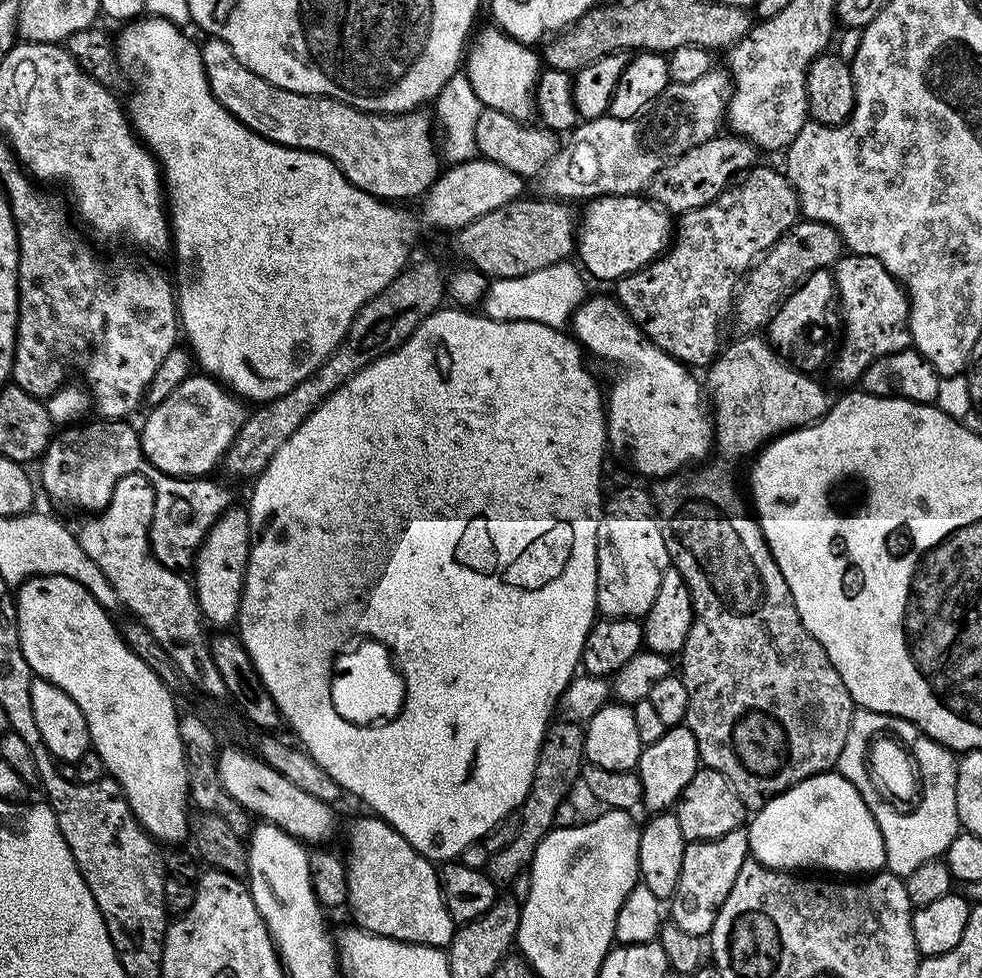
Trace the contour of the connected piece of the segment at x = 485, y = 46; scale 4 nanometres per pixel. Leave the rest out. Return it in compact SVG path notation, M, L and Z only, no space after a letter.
M489 26L478 32L467 45L462 71L468 76L479 102L490 110L502 110L502 114L510 114L510 118L515 120L531 121L534 116L536 80L542 71L541 53L535 47L506 35L501 28Z

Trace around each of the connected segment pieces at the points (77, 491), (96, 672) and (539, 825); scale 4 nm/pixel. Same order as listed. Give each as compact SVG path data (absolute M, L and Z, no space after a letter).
M96 418L93 424L84 423L88 422L65 427L53 435L38 461L38 484L42 492L44 487L44 492L50 499L57 500L60 504L69 504L72 508L85 508L85 513L95 514L103 512L112 500L118 482L126 478L126 474L142 471L145 458L135 423L128 424L132 422L127 419L103 418Z
M36 575L33 576L32 579L24 581L23 584L21 584L18 588L18 599L16 600L16 620L20 624L20 645L22 646L22 654L26 658L26 662L29 664L29 666L32 668L33 673L39 679L42 680L48 680L53 684L54 686L58 686L60 688L61 692L65 692L68 696L69 701L71 703L76 704L78 706L78 710L84 715L84 722L86 725L86 736L87 739L90 741L90 748L98 753L98 755L101 756L102 762L104 763L104 770L105 773L111 779L116 780L118 783L120 783L120 791L123 792L124 797L126 798L126 802L130 806L130 810L132 811L133 816L135 816L136 821L140 823L141 826L146 829L146 831L151 834L152 839L157 842L165 842L164 840L169 840L170 843L174 844L172 846L176 846L179 844L176 844L179 842L179 840L187 841L189 839L189 821L190 821L190 813L188 814L188 808L190 809L190 797L188 794L188 763L186 762L186 758L184 757L184 747L182 746L182 738L180 737L180 716L178 715L178 711L176 712L176 704L174 701L172 701L172 698L174 698L174 692L165 686L164 683L161 682L158 674L154 672L148 666L145 662L142 662L141 658L138 658L138 654L131 651L131 649L128 647L127 642L124 640L121 629L117 627L115 628L114 625L112 625L112 616L110 615L110 612L103 608L97 602L90 593L87 592L86 589L82 587L82 585L79 585L78 582L72 581L68 577L62 577L60 575Z
M563 718L549 723L548 731L544 733L544 741L536 759L532 785L523 804L518 809L520 814L518 838L514 838L514 842L510 842L510 846L506 846L506 850L493 852L488 858L486 871L490 879L496 881L497 885L504 886L504 884L510 883L511 880L518 879L523 872L525 875L529 871L532 859L542 842L542 838L546 838L546 834L552 831L557 823L556 811L563 806L568 791L575 784L577 787L585 763L584 728L579 723Z

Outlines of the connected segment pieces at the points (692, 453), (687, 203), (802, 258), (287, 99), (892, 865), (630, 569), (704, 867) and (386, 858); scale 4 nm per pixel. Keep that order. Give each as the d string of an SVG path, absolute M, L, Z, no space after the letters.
M589 295L573 313L570 332L589 357L597 356L598 359L605 360L606 363L616 367L616 373L612 376L612 385L609 388L607 385L606 388L608 448L611 455L613 452L614 455L621 456L640 476L663 478L677 475L685 466L695 465L700 462L695 460L700 460L708 451L710 453L713 451L714 425L709 409L706 407L705 397L702 395L701 381L699 384L692 377L695 375L685 365L679 364L658 345L645 340L639 326L624 313L624 307L611 295Z
M717 134L711 140L694 146L694 150L686 150L682 158L662 166L650 185L650 196L669 214L683 214L690 210L698 210L710 201L718 199L729 187L735 172L744 174L757 163L758 149L738 135Z
M801 218L774 247L768 249L748 269L742 287L736 293L734 301L734 321L737 337L751 336L767 329L776 316L781 304L790 298L790 294L805 278L819 268L831 269L845 251L843 240L834 230L834 226L817 220Z
M205 39L200 53L214 98L218 98L218 102L222 102L222 106L226 106L226 110L230 110L234 118L238 118L262 138L273 140L287 148L304 148L308 152L317 152L330 158L340 167L349 182L366 190L378 200L404 202L400 200L408 200L411 196L423 197L442 171L438 140L432 137L434 120L424 110L402 112L395 116L385 116L382 112L359 112L354 106L329 96L298 94L266 82L266 78L242 66L242 62L234 58L234 50L230 50L230 46L226 46L226 42L221 40Z
M869 708L853 711L850 734L846 734L846 746L842 746L842 754L838 758L836 768L841 776L854 785L858 794L862 794L871 812L879 813L881 809L876 795L870 794L868 780L865 779L865 773L861 769L861 751L864 749L865 740L868 740L875 728L899 733L899 737L912 744L919 756L918 770L921 774L921 786L925 792L920 811L906 813L904 817L880 814L876 818L878 830L884 839L884 862L887 871L903 878L914 874L914 870L922 866L922 862L941 859L950 842L954 842L954 838L962 831L957 813L958 756L951 748L946 748L938 741L929 738L917 724L911 724L906 718L871 712Z
M620 486L607 497L598 522L598 546L596 547L596 610L604 618L642 618L650 610L658 595L662 574L670 567L666 542L662 538L659 519L654 515L651 495L640 488Z
M743 827L730 830L730 834L717 840L689 843L682 854L682 874L678 874L678 886L670 901L671 923L686 930L686 934L707 937L714 918L718 918L718 910L722 910L722 902L726 902L726 894L730 894L730 886L734 886L734 878L738 878L738 870L742 870L749 856L748 833Z
M364 814L348 828L348 903L359 927L367 932L400 940L404 944L424 944L427 948L447 949L454 922L442 898L438 868L410 847L385 820Z

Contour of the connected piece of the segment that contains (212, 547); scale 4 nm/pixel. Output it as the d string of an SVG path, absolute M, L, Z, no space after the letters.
M231 506L217 518L196 552L196 601L200 603L200 613L205 621L209 625L217 624L217 629L224 630L237 623L248 569L248 556L252 553L252 537L247 507Z

